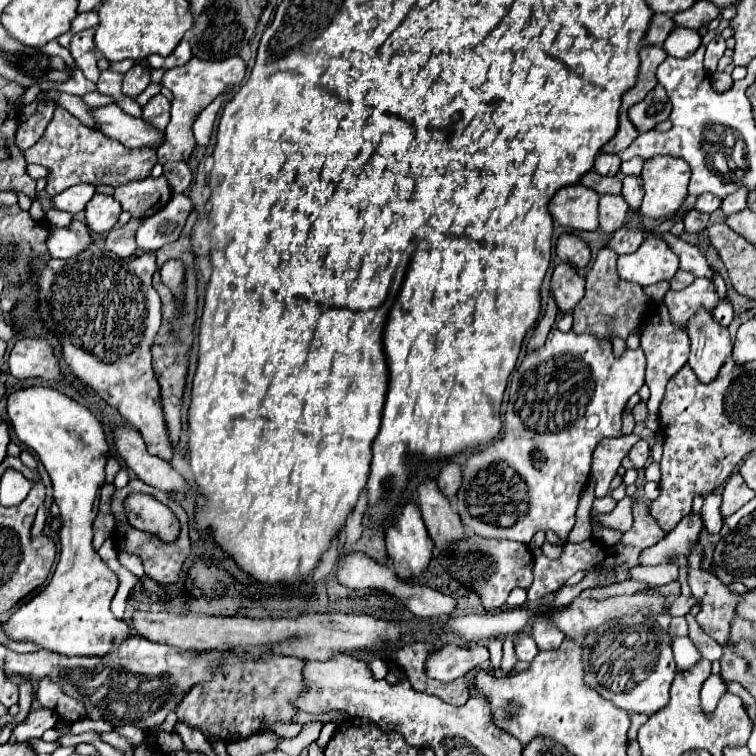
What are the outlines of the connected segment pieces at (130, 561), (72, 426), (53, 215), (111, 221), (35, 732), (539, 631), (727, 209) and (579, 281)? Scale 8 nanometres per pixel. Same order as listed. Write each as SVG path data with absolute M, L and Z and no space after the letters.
M123 551L123 553L119 553L118 560L123 562L121 565L130 570L136 576L142 577L144 575L142 561L138 556L130 555L129 553Z
M42 386L12 392L8 396L8 418L16 436L36 450L50 474L54 500L62 516L62 526L58 530L62 548L60 562L48 586L36 598L22 604L2 628L12 640L28 640L64 656L110 654L132 634L132 628L112 614L110 602L118 590L118 578L92 548L92 522L98 512L98 490L106 482L104 468L110 458L104 428L82 404L54 388Z
M50 208L50 210L46 212L46 220L48 220L52 226L56 226L56 228L64 228L64 226L70 226L72 214L62 212L62 210L58 210L58 208Z
M94 194L94 198L86 204L84 212L86 212L88 228L96 234L102 234L116 226L122 208L120 208L120 202L114 200L114 196Z
M36 708L36 710L30 710L28 718L14 728L14 736L18 742L28 742L32 738L42 738L42 734L50 728L54 728L58 722L58 716L52 712L52 710L46 710L46 708Z
M542 614L542 618L536 618L536 622L532 622L530 634L540 650L556 650L564 640L564 632L556 630L546 614Z
M744 186L740 190L736 190L736 194L730 194L728 198L722 200L722 212L724 214L734 214L746 208L746 200L748 200L748 190L744 190Z
M558 264L552 274L552 296L562 312L570 312L584 298L584 278L568 264Z

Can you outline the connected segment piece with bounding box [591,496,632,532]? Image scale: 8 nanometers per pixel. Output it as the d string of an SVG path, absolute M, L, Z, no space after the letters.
M626 496L624 500L618 502L618 506L610 514L599 514L591 511L591 516L597 518L604 526L608 526L608 528L614 528L618 532L626 532L626 530L630 530L628 526L632 526L630 506L632 506L632 498Z

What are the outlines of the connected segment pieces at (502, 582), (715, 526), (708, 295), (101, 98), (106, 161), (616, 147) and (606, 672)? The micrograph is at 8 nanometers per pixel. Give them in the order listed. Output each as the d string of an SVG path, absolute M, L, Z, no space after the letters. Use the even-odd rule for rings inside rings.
M468 536L454 542L446 550L434 550L434 558L468 590L480 596L480 604L486 612L500 608L514 588L528 588L532 584L532 552L526 544L510 540L486 540L480 536Z
M712 492L712 494L706 494L704 496L704 506L702 506L702 520L704 520L704 526L708 528L710 534L718 534L720 528L722 528L722 516L720 516L720 504L722 504L722 498L720 494Z
M696 278L688 288L674 292L670 290L664 298L666 306L670 308L670 316L682 326L686 328L688 318L700 308L708 308L714 310L714 306L718 304L718 294L712 286L712 282L708 282L706 278Z
M98 91L88 93L81 98L86 104L91 107L101 107L111 103L115 103L112 97L103 95Z
M62 106L56 108L52 122L48 124L44 136L24 152L24 158L28 164L40 164L50 170L46 192L50 196L56 196L64 192L70 186L88 182L88 184L110 184L120 186L124 182L142 180L148 178L156 160L156 150L152 148L126 148L120 142L106 138L100 134L100 130L88 130L84 124L80 124L68 110Z
M622 110L622 114L620 114L620 126L618 126L616 136L614 136L612 142L608 142L600 152L602 152L602 154L618 154L618 152L626 150L626 148L634 142L636 136L638 136L638 130L634 130L632 122L628 120L626 112Z
M640 612L620 622L604 622L600 630L584 636L584 682L598 690L602 698L608 698L616 708L626 712L654 714L668 704L670 686L676 676L676 662L672 656L672 642L676 636L688 636L686 618L672 618L668 632L662 632L656 618L648 618Z

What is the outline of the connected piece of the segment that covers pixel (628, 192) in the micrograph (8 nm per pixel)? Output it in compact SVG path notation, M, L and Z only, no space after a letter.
M626 176L626 178L624 178L622 196L624 196L626 204L630 206L630 210L638 210L638 208L640 208L640 202L642 202L642 196L644 196L642 178L636 178L636 176Z

